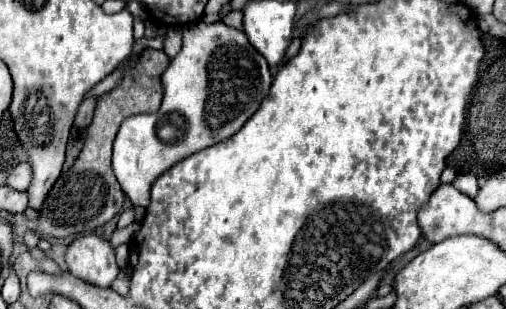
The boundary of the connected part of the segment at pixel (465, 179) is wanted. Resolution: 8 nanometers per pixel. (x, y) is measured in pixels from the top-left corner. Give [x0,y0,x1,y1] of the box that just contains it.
[453,174,479,198]

